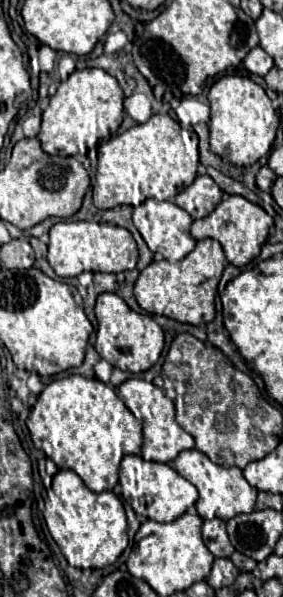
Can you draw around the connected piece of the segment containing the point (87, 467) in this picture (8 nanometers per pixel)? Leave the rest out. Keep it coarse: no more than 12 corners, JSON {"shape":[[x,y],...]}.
{"shape":[[84,376],[50,382],[32,442],[92,492],[140,454],[142,424]]}

